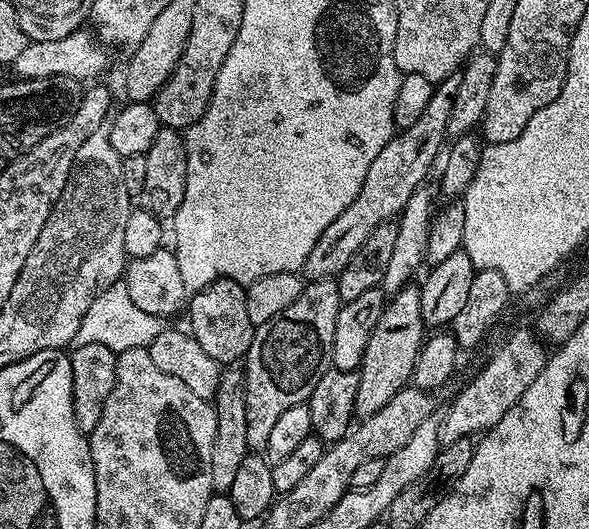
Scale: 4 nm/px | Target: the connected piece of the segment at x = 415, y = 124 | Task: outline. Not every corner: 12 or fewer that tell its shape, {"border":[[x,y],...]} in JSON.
{"border":[[458,73],[377,153],[317,237],[306,278],[335,279],[405,209],[444,150]]}

